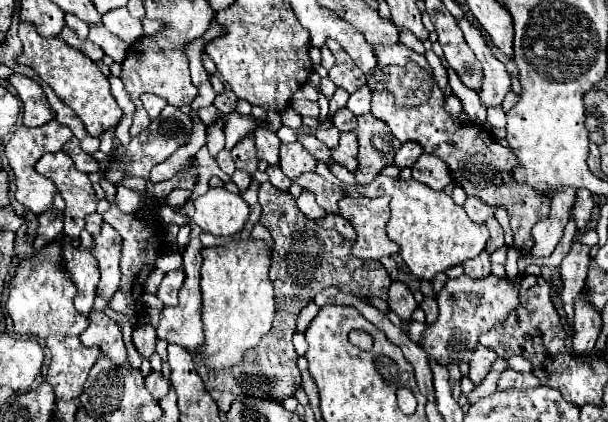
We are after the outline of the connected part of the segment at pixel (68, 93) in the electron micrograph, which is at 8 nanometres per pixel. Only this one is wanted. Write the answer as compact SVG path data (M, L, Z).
M25 21L19 23L19 39L23 43L23 53L17 57L17 61L35 69L35 73L45 83L51 85L57 97L63 99L79 115L87 133L99 137L105 129L111 129L121 121L123 111L119 109L115 97L109 91L107 77L85 53L67 45L61 37L51 37L51 39L41 37L33 27L33 23L25 23Z

